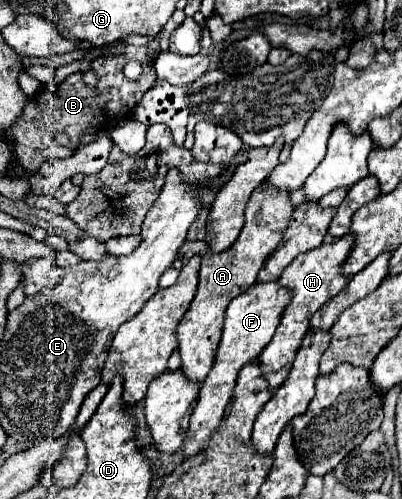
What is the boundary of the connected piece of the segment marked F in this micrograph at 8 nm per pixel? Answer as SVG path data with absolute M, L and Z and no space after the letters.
M265 283L265 287L249 287L245 293L237 295L235 299L231 299L227 311L225 311L225 325L223 325L223 335L215 353L215 361L213 367L209 371L209 375L205 377L205 381L201 383L199 395L193 403L193 411L189 417L189 429L187 435L183 439L183 457L195 457L201 453L201 449L207 445L209 435L219 427L225 407L233 395L233 387L235 387L235 379L241 371L243 365L251 363L253 359L257 359L257 355L261 353L261 349L271 341L275 327L279 325L279 317L285 309L285 305L289 303L289 291L283 289L277 283Z

